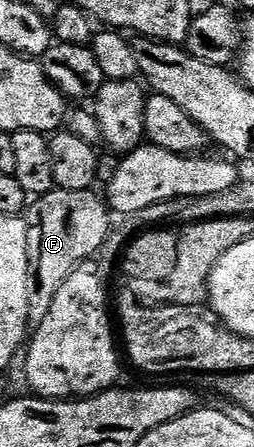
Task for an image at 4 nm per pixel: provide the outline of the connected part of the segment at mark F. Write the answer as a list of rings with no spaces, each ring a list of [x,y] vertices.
[[[54,188],[34,198],[33,204],[26,210],[27,250],[31,260],[31,290],[29,291],[30,324],[41,324],[45,315],[49,315],[49,307],[53,307],[53,299],[57,299],[57,291],[61,291],[61,283],[69,279],[73,270],[84,263],[100,248],[106,246],[108,237],[113,232],[112,210],[106,200],[99,197],[91,189],[65,190]]]

